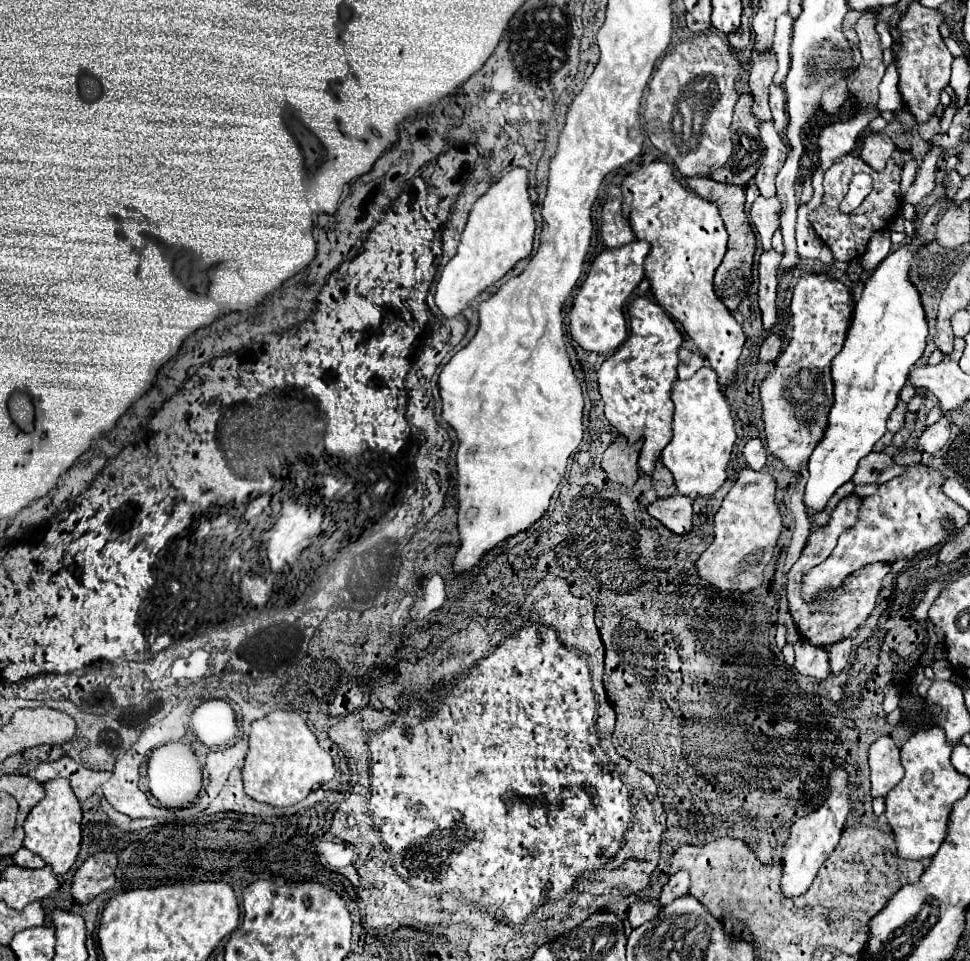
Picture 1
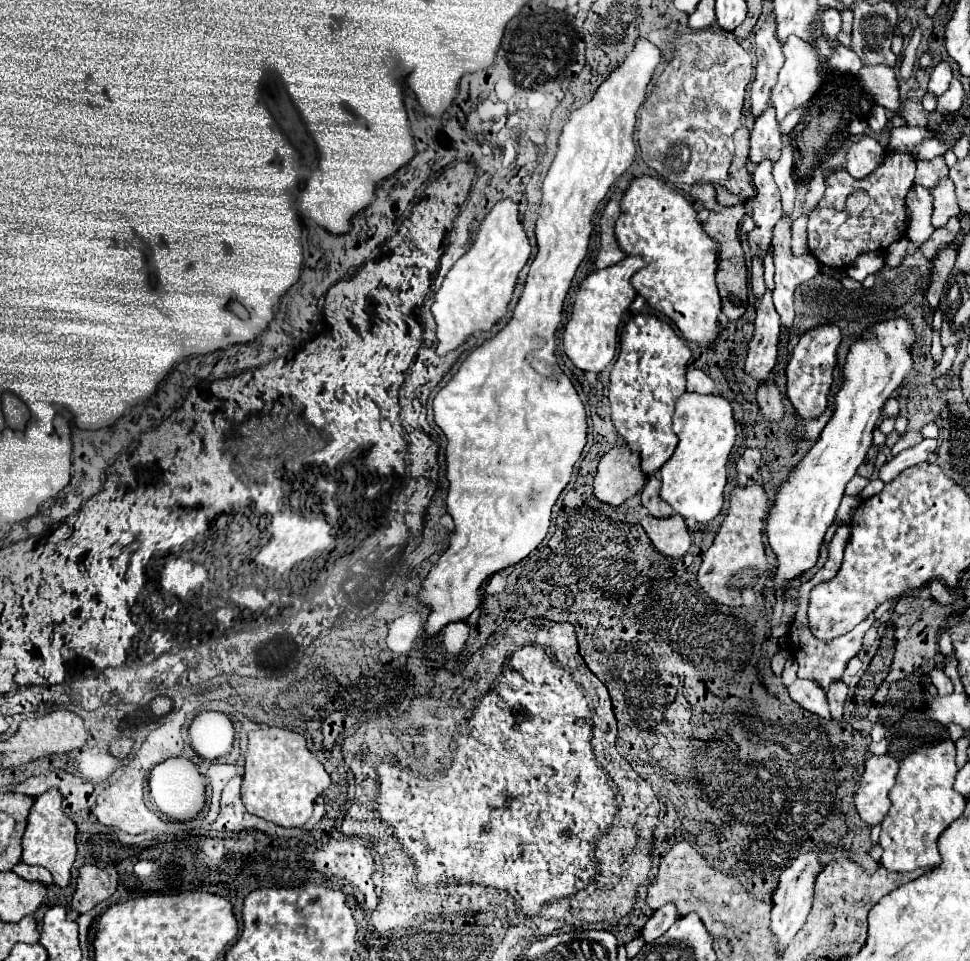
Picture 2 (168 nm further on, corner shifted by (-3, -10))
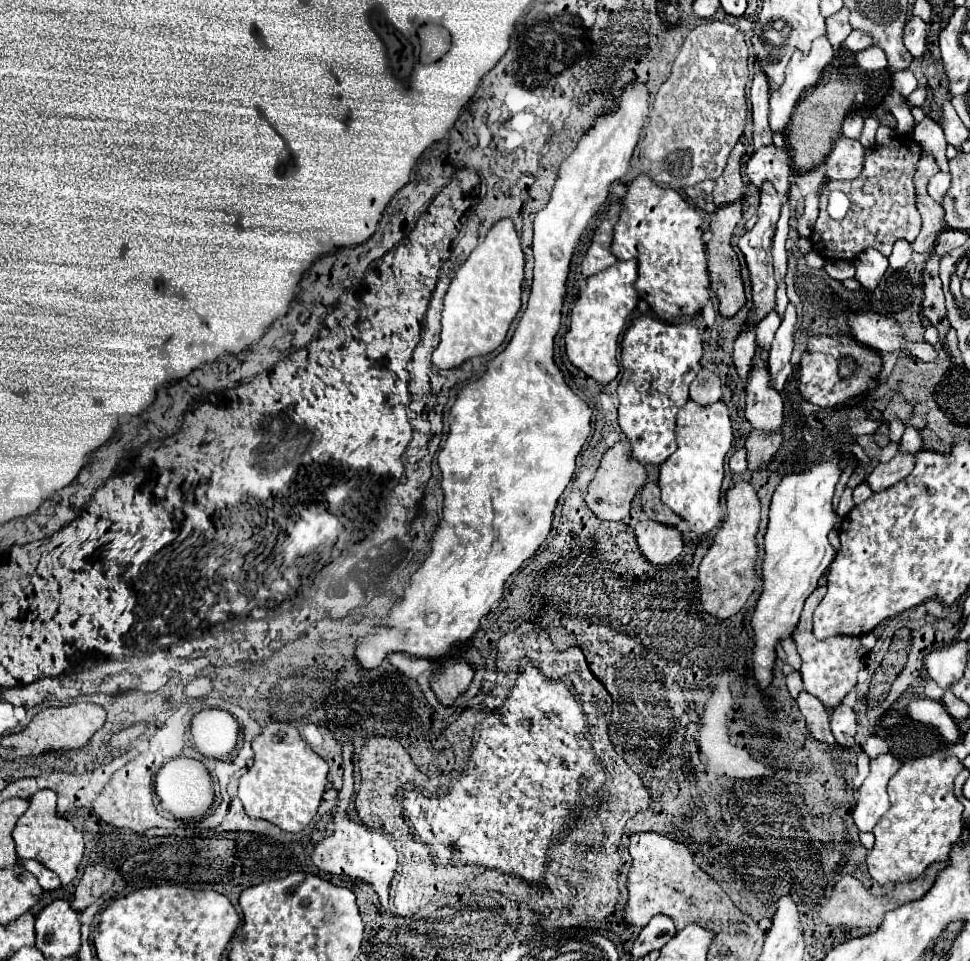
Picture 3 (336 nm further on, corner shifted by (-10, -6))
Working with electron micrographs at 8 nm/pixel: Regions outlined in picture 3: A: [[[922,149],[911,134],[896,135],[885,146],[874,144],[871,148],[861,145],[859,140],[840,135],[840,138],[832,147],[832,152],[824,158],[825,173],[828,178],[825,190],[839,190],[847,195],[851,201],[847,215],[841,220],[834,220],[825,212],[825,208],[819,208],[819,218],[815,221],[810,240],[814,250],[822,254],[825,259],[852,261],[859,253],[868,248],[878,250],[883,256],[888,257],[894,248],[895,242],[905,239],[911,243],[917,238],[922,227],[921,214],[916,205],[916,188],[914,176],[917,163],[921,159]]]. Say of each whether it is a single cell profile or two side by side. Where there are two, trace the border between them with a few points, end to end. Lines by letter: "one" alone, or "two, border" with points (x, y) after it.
A: two, border (868, 149), (863, 154), (862, 168), (856, 177), (842, 180), (828, 179)

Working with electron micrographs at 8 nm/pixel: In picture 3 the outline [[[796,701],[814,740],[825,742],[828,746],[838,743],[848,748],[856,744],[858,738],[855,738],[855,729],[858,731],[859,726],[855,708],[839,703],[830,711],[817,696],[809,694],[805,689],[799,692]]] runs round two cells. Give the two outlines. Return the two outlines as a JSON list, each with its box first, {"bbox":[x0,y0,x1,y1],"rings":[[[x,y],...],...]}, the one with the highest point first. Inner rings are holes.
[{"bbox":[796,689,836,746],"rings":[[[805,689],[799,692],[796,701],[813,739],[825,742],[828,746],[836,745],[835,736],[830,728],[830,710],[823,705],[823,702]]]},{"bbox":[830,703,859,747],"rings":[[[839,703],[835,709],[830,711],[830,728],[836,743],[842,747],[853,747],[858,741],[858,738],[855,738],[855,729],[859,730],[856,713],[855,708],[850,708],[843,703]]]}]

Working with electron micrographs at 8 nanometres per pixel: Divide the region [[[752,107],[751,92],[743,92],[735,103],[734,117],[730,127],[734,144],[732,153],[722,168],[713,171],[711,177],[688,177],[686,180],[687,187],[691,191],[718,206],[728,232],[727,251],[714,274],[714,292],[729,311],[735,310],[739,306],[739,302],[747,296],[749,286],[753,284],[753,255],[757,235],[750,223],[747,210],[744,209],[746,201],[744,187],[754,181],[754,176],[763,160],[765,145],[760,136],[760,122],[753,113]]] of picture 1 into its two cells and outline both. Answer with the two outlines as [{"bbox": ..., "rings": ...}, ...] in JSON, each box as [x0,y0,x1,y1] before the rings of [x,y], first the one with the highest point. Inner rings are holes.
[{"bbox":[711,92,765,187],"rings":[[[743,92],[739,96],[737,103],[735,103],[734,117],[730,127],[734,144],[731,156],[729,160],[725,161],[722,168],[711,173],[711,178],[716,180],[716,182],[745,187],[754,181],[754,176],[763,160],[765,145],[763,145],[760,136],[760,122],[755,113],[753,113],[752,107],[753,99],[751,92]]]},{"bbox":[686,176,757,311],"rings":[[[707,176],[688,177],[686,183],[688,184],[687,187],[695,194],[717,205],[723,217],[725,229],[728,232],[728,245],[721,265],[717,267],[714,274],[714,292],[729,311],[735,310],[739,306],[739,302],[747,296],[749,286],[753,284],[753,255],[755,254],[757,240],[747,210],[744,209],[746,201],[744,187],[719,183]]]}]

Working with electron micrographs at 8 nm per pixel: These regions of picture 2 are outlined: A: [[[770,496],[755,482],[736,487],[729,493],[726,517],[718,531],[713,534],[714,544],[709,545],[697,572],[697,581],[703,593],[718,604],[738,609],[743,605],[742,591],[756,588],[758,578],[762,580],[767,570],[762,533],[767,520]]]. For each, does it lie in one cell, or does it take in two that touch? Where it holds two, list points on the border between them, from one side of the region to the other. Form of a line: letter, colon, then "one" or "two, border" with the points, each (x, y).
A: one

